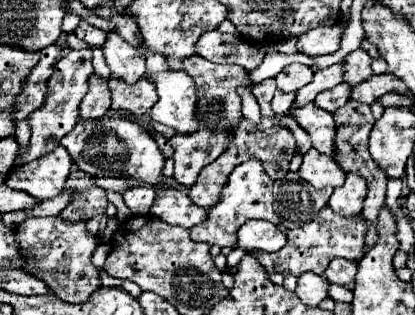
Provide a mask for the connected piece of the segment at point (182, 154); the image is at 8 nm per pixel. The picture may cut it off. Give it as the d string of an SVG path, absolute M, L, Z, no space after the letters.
M190 56L184 58L184 70L192 76L194 84L196 84L196 94L198 94L198 102L196 102L196 120L200 124L200 130L190 132L190 134L174 134L170 138L170 144L174 148L174 178L178 184L184 186L192 186L196 182L196 176L200 174L200 170L214 162L220 152L224 152L228 148L228 144L234 138L234 132L238 128L238 124L242 122L242 102L238 96L238 88L248 88L252 90L254 82L250 80L250 72L244 70L242 66L230 64L230 66L222 66L222 64L212 64L208 60L204 60L202 56Z

